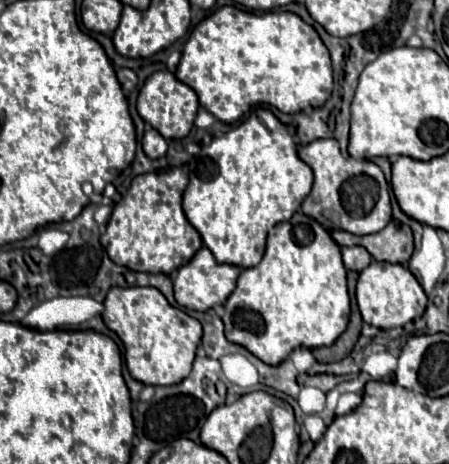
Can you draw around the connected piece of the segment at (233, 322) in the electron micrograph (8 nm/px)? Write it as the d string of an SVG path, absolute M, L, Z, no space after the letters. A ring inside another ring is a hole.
M296 212L290 220L280 222L268 232L266 252L260 264L244 268L238 276L234 292L224 304L224 326L226 338L248 348L266 364L280 364L294 348L318 348L330 346L346 330L350 318L350 296L346 288L346 268L342 262L340 246L314 218Z

